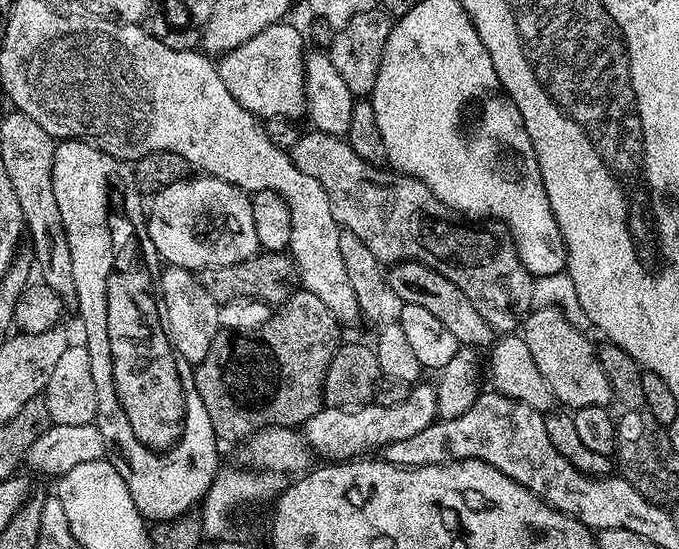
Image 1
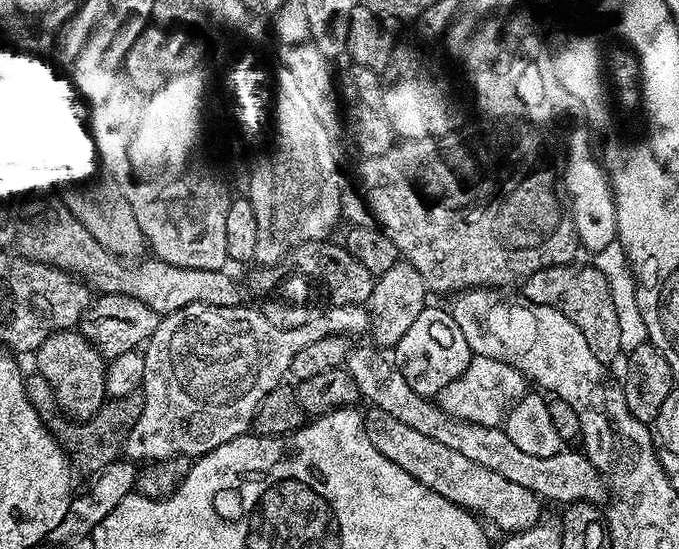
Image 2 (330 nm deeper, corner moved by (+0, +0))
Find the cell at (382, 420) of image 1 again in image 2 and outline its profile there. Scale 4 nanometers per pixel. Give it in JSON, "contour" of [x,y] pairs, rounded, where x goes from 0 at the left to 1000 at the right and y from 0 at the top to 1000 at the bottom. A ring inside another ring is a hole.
{"contour":[[[697,648],[689,670],[663,703],[648,712],[645,734],[648,745],[675,765],[685,765],[704,776],[735,780],[742,770],[748,745],[773,721],[781,699],[764,670],[745,659],[733,659],[733,652],[710,652]]]}

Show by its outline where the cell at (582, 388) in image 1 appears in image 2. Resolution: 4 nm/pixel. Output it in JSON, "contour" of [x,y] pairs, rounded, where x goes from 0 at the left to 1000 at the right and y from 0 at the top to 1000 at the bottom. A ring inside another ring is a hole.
{"contour":[[[847,479],[823,481],[781,499],[781,506],[775,506],[769,519],[770,545],[776,552],[810,557],[834,572],[834,579],[839,579],[839,587],[857,601],[875,652],[881,652],[881,659],[891,667],[900,665],[900,656],[915,654],[916,614],[910,570],[904,565],[904,543],[898,543],[898,521],[879,488],[848,486]]]}

